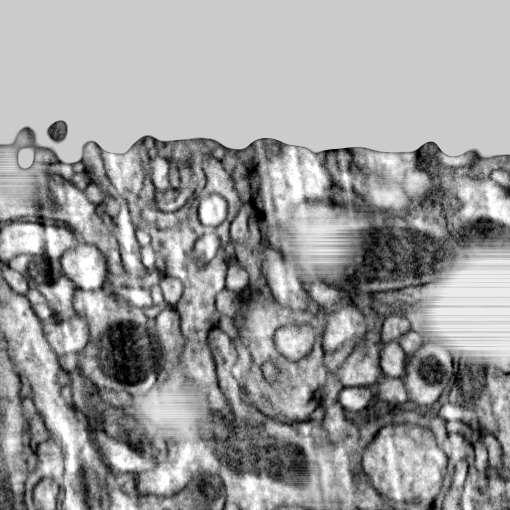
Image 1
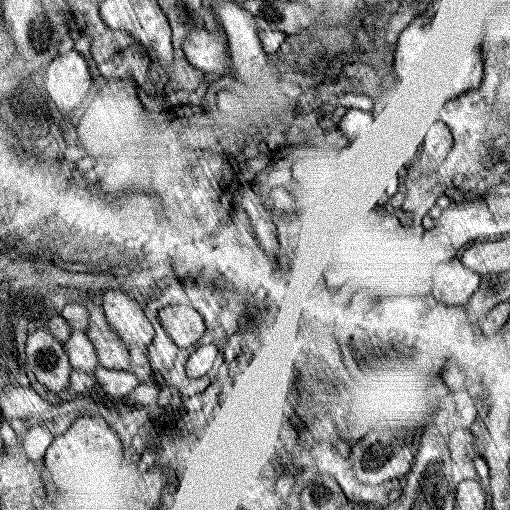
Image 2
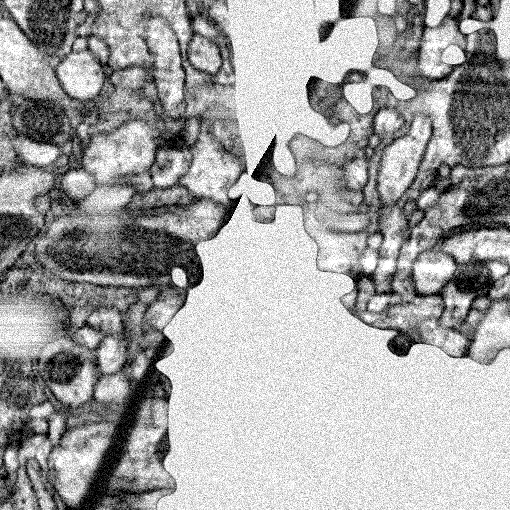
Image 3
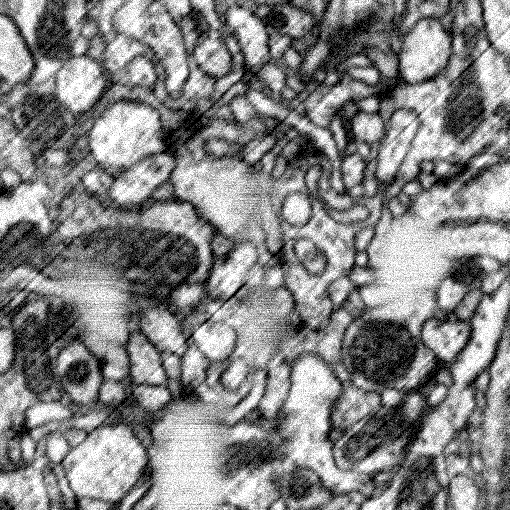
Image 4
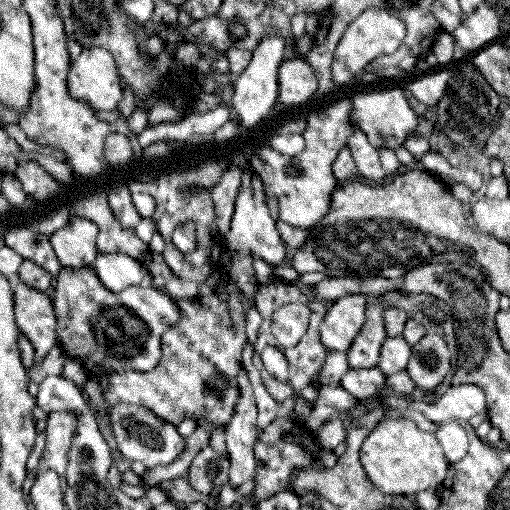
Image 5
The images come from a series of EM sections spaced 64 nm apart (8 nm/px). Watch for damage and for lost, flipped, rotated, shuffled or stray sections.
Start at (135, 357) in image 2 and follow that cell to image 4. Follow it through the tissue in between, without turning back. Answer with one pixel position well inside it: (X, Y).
(171, 364)

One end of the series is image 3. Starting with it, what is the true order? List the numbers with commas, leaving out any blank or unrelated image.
3, 1, 4, 2, 5

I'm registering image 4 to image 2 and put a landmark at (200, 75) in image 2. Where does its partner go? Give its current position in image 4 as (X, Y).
(214, 83)

